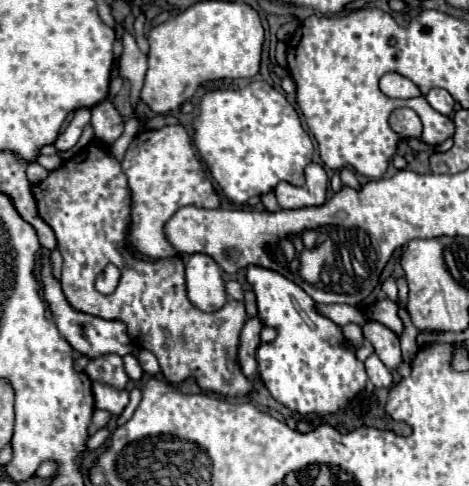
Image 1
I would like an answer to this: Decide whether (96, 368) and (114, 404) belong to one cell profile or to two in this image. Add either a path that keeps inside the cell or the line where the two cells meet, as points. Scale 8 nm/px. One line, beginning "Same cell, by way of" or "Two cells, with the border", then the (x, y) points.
Two cells, with the border (93, 382), (105, 383), (106, 385), (111, 385), (114, 389), (119, 390), (124, 390), (126, 388)

